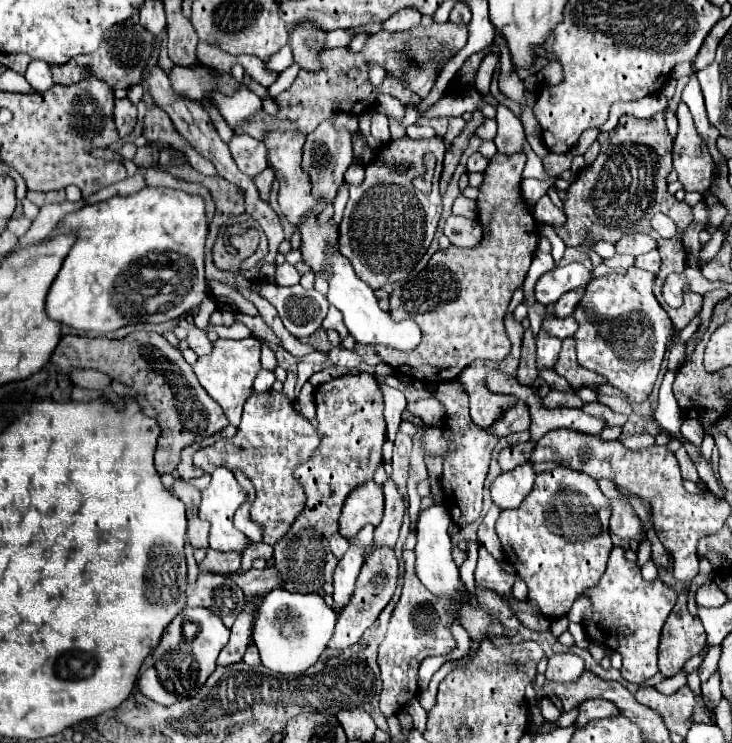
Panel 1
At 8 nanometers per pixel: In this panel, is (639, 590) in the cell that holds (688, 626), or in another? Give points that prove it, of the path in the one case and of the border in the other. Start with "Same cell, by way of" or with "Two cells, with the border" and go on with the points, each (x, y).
Two cells, with the border (659, 671), (657, 664), (659, 640), (661, 639), (664, 623), (676, 604), (677, 596)

